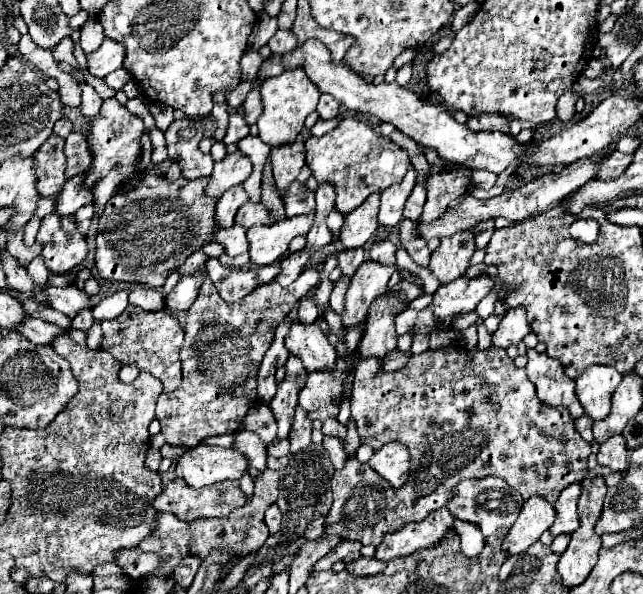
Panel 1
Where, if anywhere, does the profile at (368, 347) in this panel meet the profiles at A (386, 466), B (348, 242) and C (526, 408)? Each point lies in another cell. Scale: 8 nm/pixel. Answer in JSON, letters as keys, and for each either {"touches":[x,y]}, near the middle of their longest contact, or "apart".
{"A":"apart","B":"apart","C":{"touches":[373,356]}}

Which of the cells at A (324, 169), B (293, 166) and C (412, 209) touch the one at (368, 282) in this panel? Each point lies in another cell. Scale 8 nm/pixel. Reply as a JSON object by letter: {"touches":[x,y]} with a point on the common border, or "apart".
{"A":"apart","B":"apart","C":"apart"}

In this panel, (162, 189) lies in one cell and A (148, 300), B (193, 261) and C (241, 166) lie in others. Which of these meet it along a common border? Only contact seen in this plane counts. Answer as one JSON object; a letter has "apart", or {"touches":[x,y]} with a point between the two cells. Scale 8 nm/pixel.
{"A":{"touches":[149,286]},"B":{"touches":[187,256]},"C":{"touches":[206,193]}}

